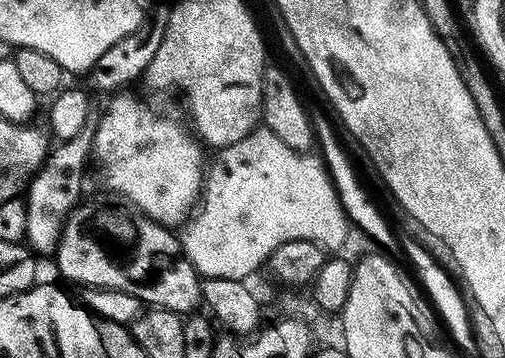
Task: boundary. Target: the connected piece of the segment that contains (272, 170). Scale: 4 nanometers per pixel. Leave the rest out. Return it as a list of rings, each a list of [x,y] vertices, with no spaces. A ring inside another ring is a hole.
[[[257,126],[250,134],[246,135],[245,138],[241,138],[240,142],[235,142],[233,146],[220,149],[216,153],[216,156],[217,158],[214,160],[213,164],[211,165],[210,163],[206,169],[203,183],[203,195],[198,210],[192,215],[191,219],[188,219],[184,223],[179,234],[183,253],[193,262],[202,279],[246,281],[248,279],[247,276],[251,275],[259,265],[262,267],[268,261],[268,258],[277,247],[289,241],[299,239],[313,241],[321,245],[323,250],[327,252],[340,251],[341,249],[339,248],[344,246],[349,230],[351,231],[351,224],[347,219],[347,213],[343,208],[343,204],[340,202],[339,193],[336,191],[331,181],[330,173],[327,171],[320,157],[310,153],[302,153],[293,150],[291,147],[286,146],[285,142],[282,142],[277,134],[273,134],[273,132],[265,126]]]

